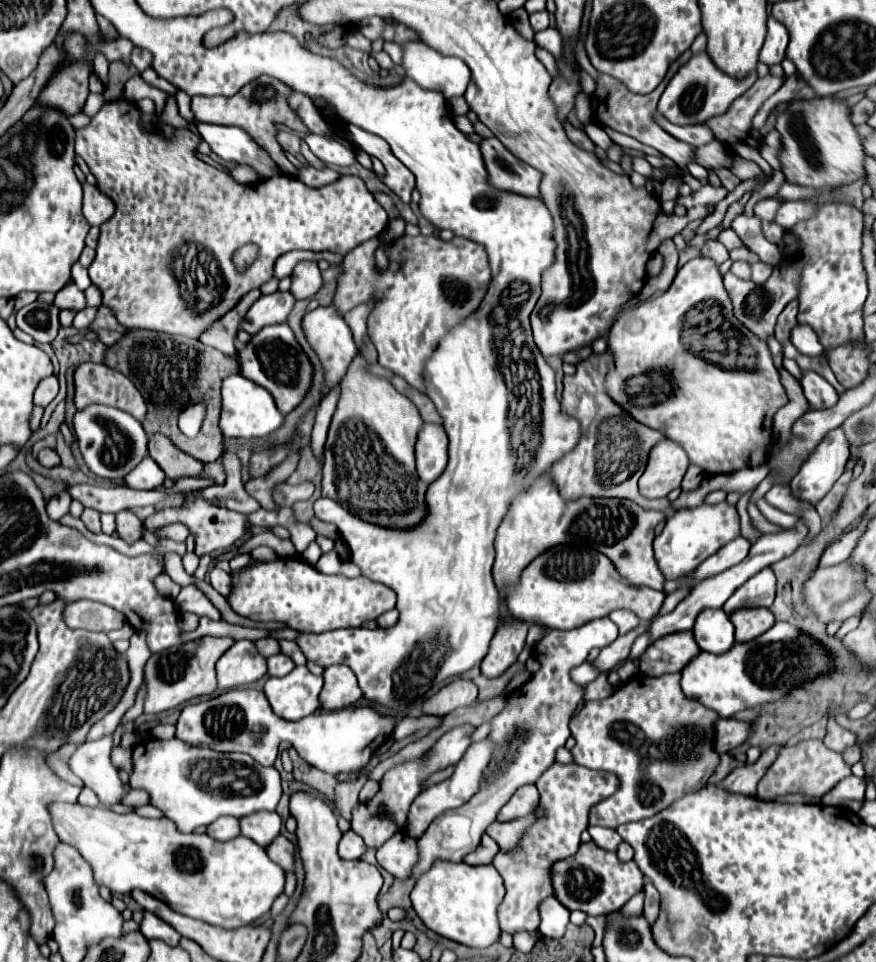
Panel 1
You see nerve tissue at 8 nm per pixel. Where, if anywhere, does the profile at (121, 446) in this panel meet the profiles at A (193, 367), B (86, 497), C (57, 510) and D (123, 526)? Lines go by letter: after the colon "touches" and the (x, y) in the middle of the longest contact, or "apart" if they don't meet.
A: touches (144, 429)
B: touches (106, 479)
C: apart
D: apart

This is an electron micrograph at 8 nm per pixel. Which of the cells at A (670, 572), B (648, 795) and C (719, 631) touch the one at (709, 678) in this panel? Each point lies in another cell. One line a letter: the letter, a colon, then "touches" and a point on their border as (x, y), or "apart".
A: apart
B: touches (695, 699)
C: touches (717, 653)

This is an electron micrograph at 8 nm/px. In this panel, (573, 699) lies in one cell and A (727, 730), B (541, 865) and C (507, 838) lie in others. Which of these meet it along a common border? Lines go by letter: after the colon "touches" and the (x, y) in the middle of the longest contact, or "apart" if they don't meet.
A: apart
B: touches (544, 771)
C: touches (489, 826)

